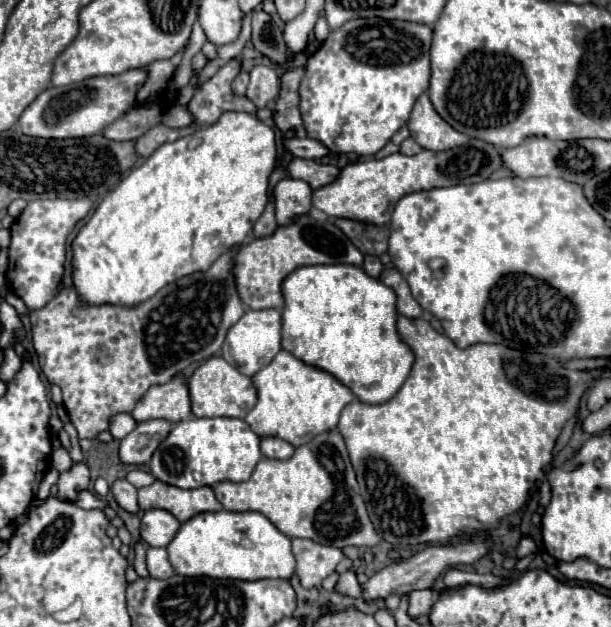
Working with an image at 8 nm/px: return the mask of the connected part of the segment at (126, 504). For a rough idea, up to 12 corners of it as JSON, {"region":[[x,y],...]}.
{"region":[[116,480],[110,490],[120,508],[138,512],[138,490],[128,480]]}

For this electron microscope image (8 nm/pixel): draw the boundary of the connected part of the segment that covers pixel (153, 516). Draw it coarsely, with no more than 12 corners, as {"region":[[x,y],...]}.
{"region":[[164,510],[142,518],[142,540],[168,546],[180,522]]}

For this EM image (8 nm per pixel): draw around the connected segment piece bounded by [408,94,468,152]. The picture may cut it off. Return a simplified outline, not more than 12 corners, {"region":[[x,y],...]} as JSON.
{"region":[[422,94],[408,120],[410,136],[424,150],[464,146]]}

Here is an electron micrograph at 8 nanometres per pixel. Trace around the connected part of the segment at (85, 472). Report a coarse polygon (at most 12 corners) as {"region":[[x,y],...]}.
{"region":[[86,464],[60,474],[58,500],[74,502],[90,484]]}

